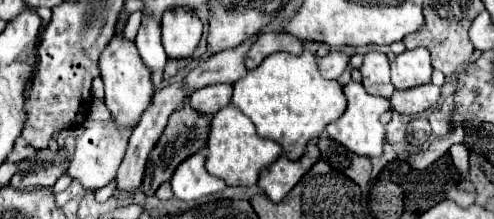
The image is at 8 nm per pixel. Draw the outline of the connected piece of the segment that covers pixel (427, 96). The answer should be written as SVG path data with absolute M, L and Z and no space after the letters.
M426 83L420 87L412 87L412 89L404 89L404 91L394 91L392 101L392 109L396 109L398 113L404 115L418 115L430 107L434 107L440 99L440 87L436 87L434 83Z

